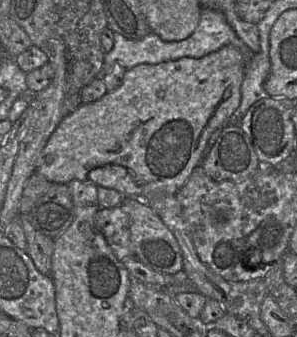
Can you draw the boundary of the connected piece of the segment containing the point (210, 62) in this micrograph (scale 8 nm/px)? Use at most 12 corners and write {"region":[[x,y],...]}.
{"region":[[233,46],[126,69],[35,172],[176,194],[241,102]]}

